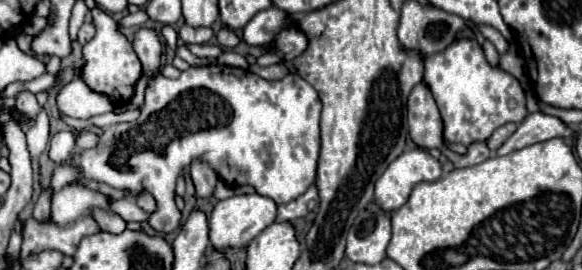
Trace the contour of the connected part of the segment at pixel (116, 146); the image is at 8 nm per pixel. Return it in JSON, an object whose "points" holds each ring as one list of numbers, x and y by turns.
{"points":[[141,28,133,48,147,76,145,103,135,122,119,122,105,128,99,142,79,156,85,178,105,182,129,196,149,192,157,208,151,228,159,234,175,230,181,222,175,206,175,182,193,158,207,160,227,186,253,186,277,204,295,200,317,178,319,160,319,94,297,74,283,80,263,80,241,68,219,64,191,66,177,80,161,74,161,42,155,30]]}

